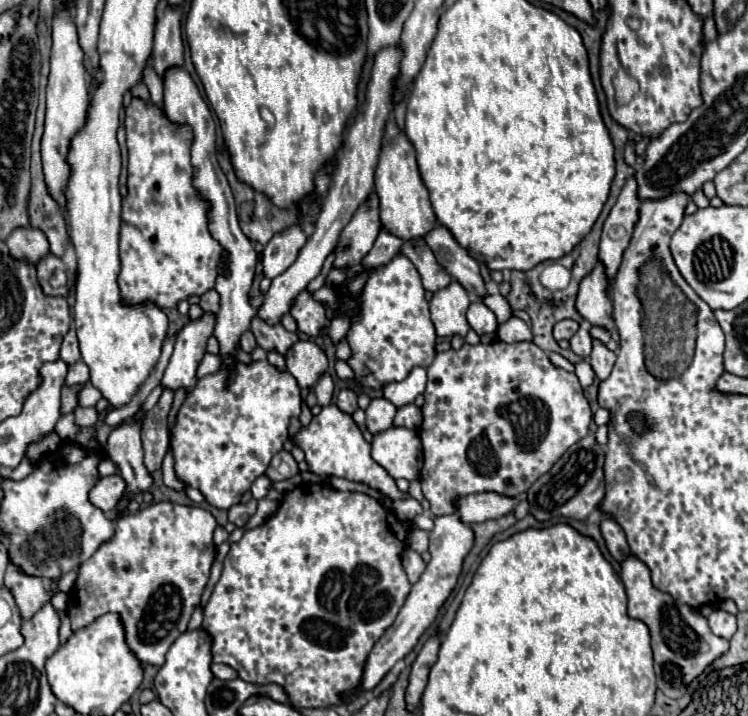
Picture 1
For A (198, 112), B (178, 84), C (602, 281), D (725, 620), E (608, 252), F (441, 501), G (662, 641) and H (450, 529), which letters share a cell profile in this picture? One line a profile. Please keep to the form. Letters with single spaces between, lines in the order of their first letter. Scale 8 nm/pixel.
A B
C
D
E
F
G
H

